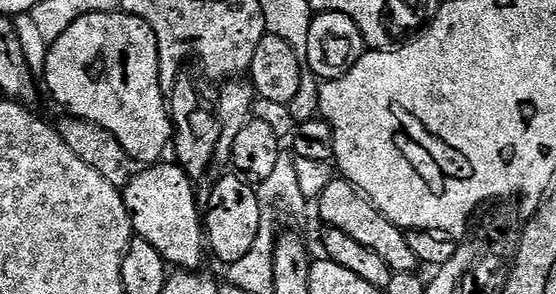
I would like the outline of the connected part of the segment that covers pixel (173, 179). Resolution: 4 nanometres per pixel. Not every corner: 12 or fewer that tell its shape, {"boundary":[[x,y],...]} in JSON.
{"boundary":[[141,168],[123,189],[132,231],[169,266],[206,257],[193,178]]}

